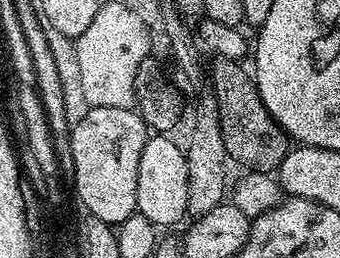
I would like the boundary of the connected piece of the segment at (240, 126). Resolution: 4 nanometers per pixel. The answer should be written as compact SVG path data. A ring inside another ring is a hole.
M214 57L209 64L209 88L215 91L213 103L219 111L221 138L232 161L244 164L244 169L253 172L274 173L289 150L289 137L269 114L265 102L261 102L255 77L237 60Z

